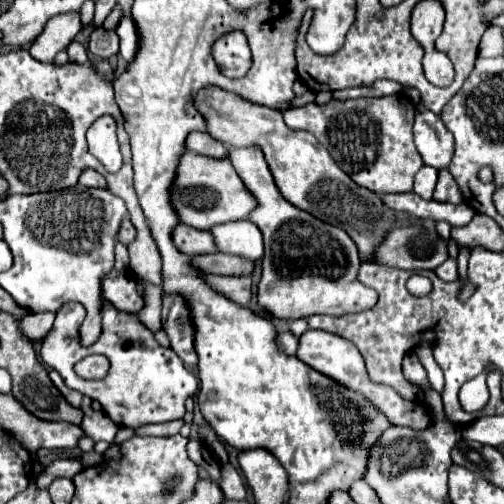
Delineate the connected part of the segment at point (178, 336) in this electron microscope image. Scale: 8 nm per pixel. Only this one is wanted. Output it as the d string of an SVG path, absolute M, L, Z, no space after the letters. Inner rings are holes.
M164 294L162 324L164 332L170 338L170 348L182 358L186 366L196 366L198 358L194 350L194 326L190 320L190 310L182 296Z

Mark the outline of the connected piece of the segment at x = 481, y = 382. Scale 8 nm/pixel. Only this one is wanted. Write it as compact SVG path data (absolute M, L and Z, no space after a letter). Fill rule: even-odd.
M488 366L480 375L467 381L460 388L459 401L465 411L480 411L486 406L490 397L486 378L490 370L492 370L492 366Z

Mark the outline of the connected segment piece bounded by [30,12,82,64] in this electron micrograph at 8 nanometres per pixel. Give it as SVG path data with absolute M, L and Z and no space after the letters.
M66 12L62 16L54 16L46 22L44 32L32 42L30 56L38 62L54 62L56 54L64 50L76 34L82 30L80 12Z

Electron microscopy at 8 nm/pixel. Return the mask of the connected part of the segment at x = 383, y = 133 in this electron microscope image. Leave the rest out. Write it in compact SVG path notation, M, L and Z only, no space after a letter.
M400 92L382 98L332 98L322 106L312 102L300 108L288 108L284 112L284 122L294 130L312 132L356 184L378 194L388 194L412 192L414 176L424 166L412 136L414 114L416 104Z

